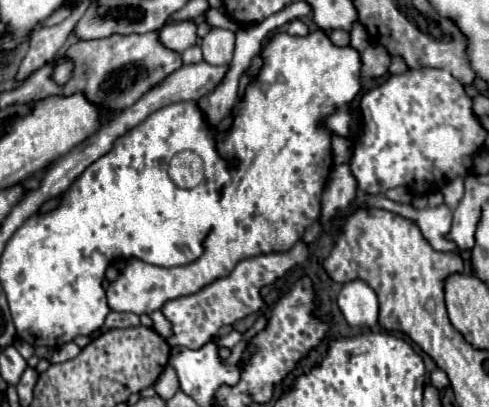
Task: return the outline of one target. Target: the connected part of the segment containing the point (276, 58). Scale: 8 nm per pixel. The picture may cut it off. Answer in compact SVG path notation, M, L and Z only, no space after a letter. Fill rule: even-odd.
M286 31L276 33L262 49L264 67L254 77L254 81L246 87L244 101L234 111L232 129L226 133L218 133L218 151L224 159L238 159L238 167L228 171L228 181L224 183L220 205L226 223L214 227L214 235L210 233L204 245L210 245L210 259L200 259L182 267L156 267L148 265L140 259L130 259L120 277L108 285L108 305L112 311L130 311L130 313L152 313L162 309L162 305L170 299L192 295L200 291L204 285L212 283L218 277L228 275L234 265L248 257L258 257L266 253L286 253L300 239L306 227L316 223L320 217L320 195L328 173L332 169L332 149L330 149L330 133L320 123L336 109L352 103L362 89L362 59L360 53L346 45L334 45L324 31L308 33L306 37L292 37Z

